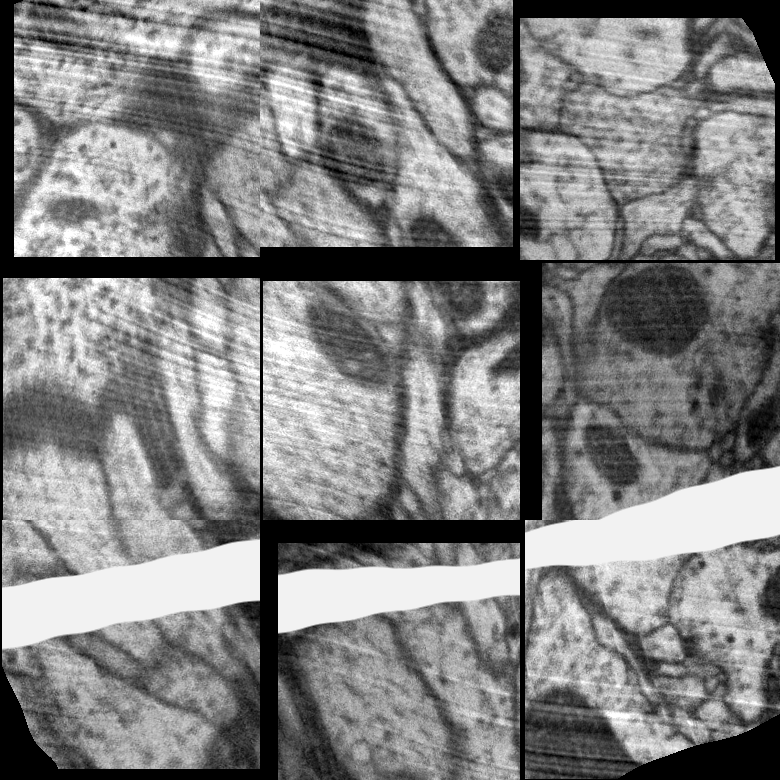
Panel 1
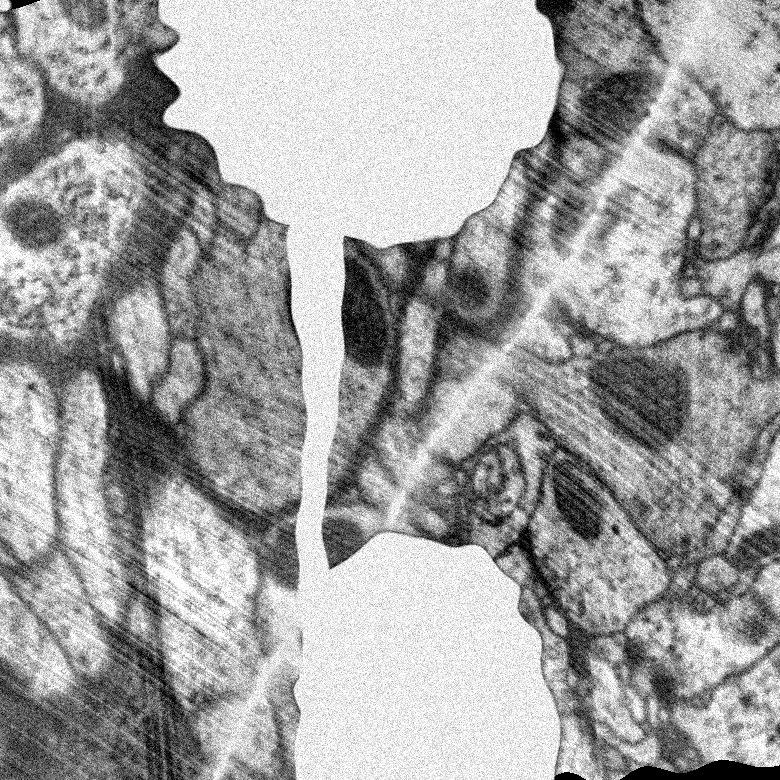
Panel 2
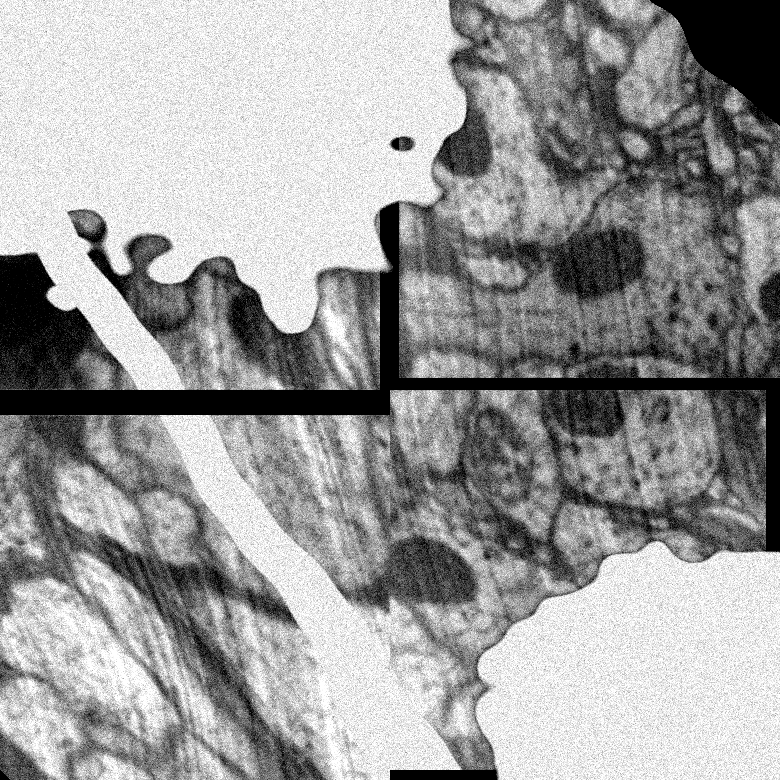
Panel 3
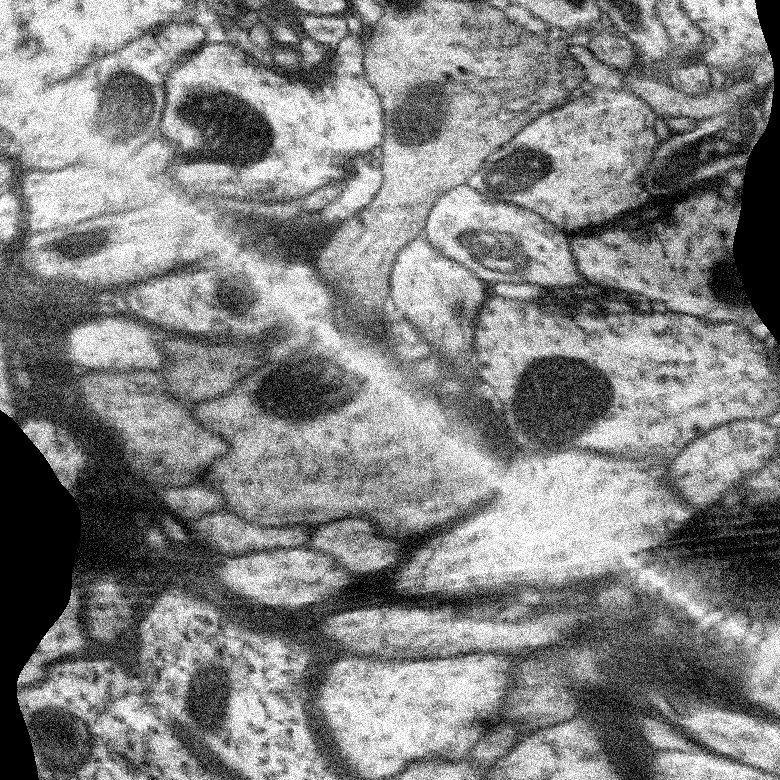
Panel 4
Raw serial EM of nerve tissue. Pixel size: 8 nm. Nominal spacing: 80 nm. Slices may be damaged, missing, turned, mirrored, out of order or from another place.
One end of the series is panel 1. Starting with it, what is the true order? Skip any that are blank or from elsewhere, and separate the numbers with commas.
1, 2, 3, 4

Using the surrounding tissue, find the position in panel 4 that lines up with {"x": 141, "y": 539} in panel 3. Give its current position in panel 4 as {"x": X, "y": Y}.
{"x": 367, "y": 566}

